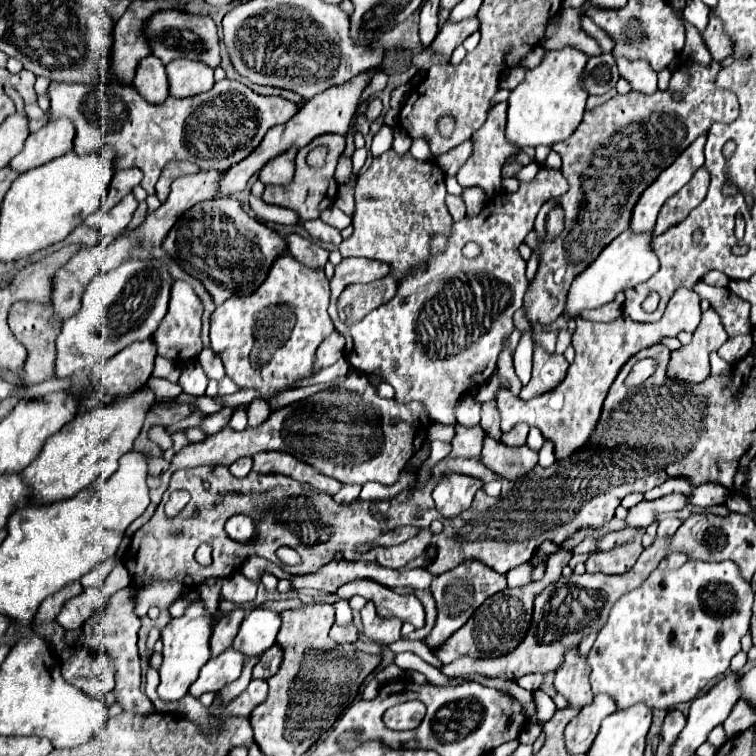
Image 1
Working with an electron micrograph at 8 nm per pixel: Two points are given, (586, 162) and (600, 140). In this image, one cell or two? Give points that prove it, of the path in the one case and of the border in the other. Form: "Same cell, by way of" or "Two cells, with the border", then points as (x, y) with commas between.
Same cell, by way of (588, 149)

